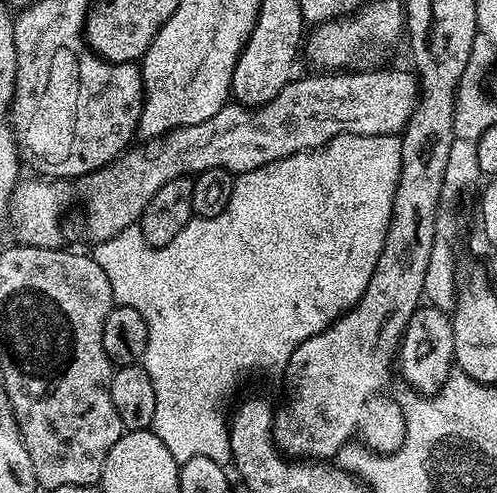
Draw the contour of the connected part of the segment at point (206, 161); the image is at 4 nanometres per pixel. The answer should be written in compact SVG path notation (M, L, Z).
M359 69L354 73L311 73L308 79L296 77L289 85L285 85L285 89L281 89L281 93L277 93L273 101L265 105L244 107L242 103L229 101L224 107L217 109L217 113L213 113L209 121L201 121L201 125L179 127L158 141L139 145L143 146L139 148L136 146L130 153L116 159L111 166L103 167L92 175L84 175L78 180L77 187L83 194L83 215L87 218L88 237L95 243L109 241L109 237L117 237L117 233L136 226L143 218L149 201L153 201L157 189L161 189L161 185L174 179L194 177L200 175L205 169L225 169L232 173L261 169L261 165L269 165L293 153L323 147L331 139L343 136L398 136L407 126L409 117L415 112L415 105L419 101L419 81L410 70L409 72L379 70Z

